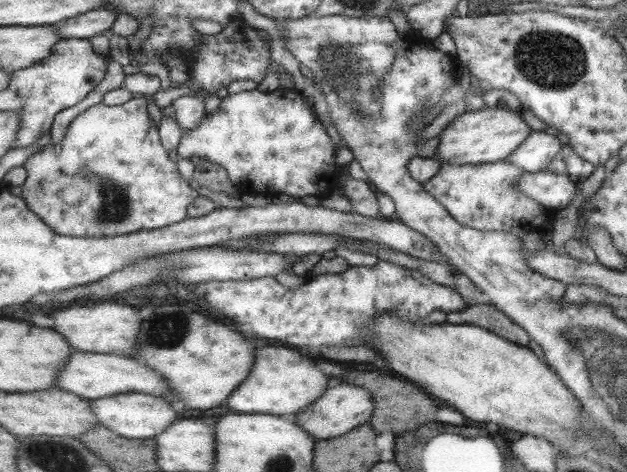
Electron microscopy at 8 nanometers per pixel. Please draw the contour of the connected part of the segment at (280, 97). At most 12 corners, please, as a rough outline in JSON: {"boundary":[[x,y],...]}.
{"boundary":[[294,89],[227,96],[175,155],[319,196],[336,145]]}

